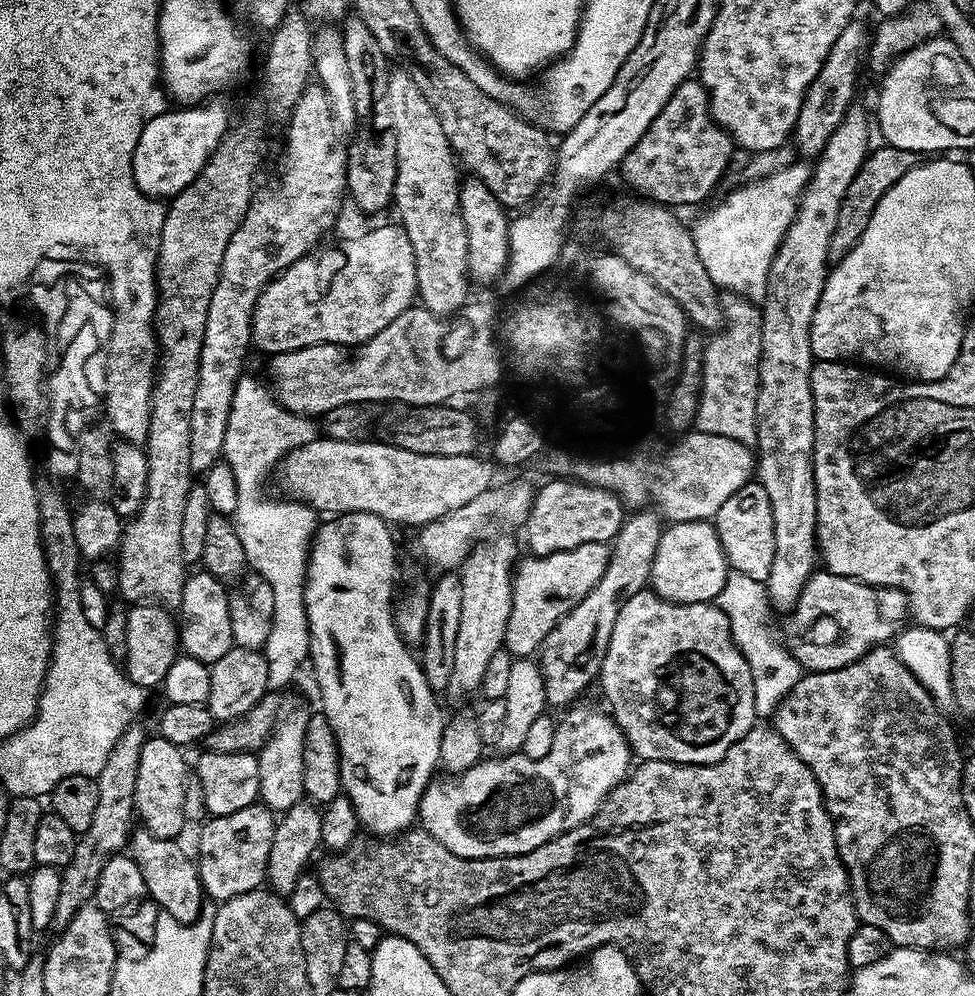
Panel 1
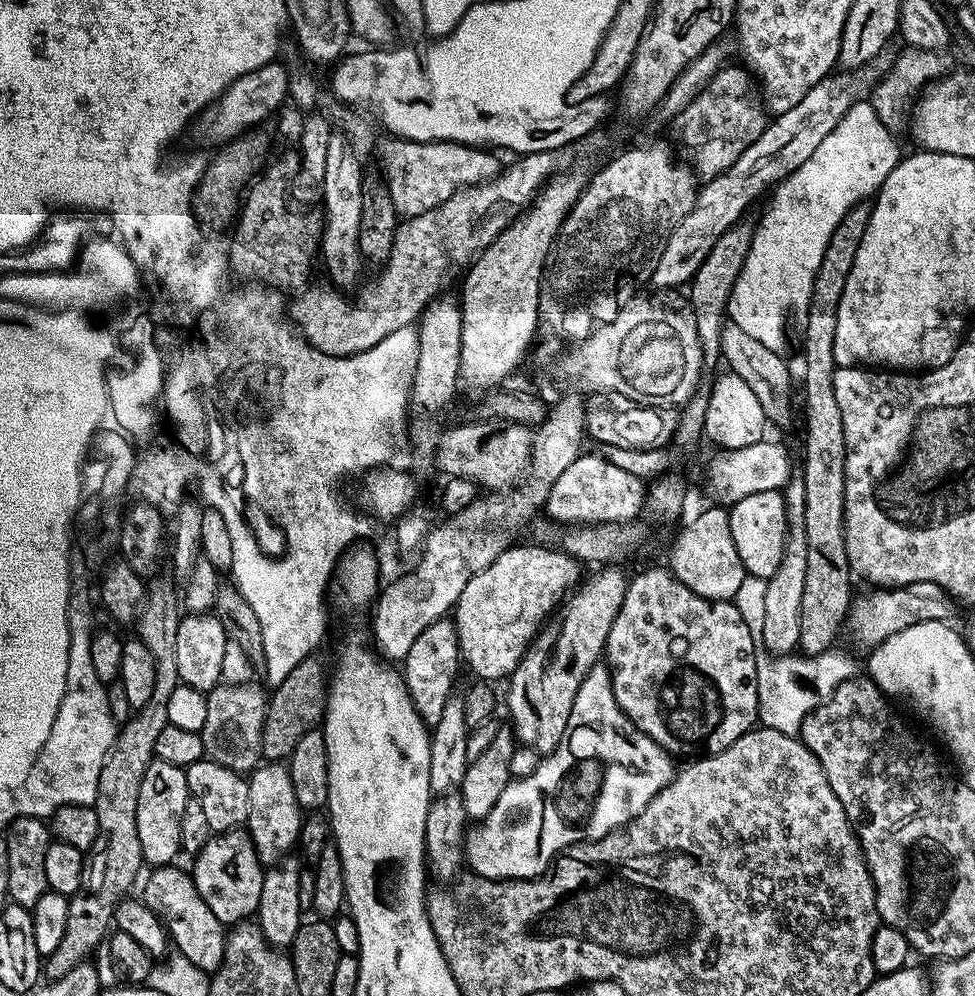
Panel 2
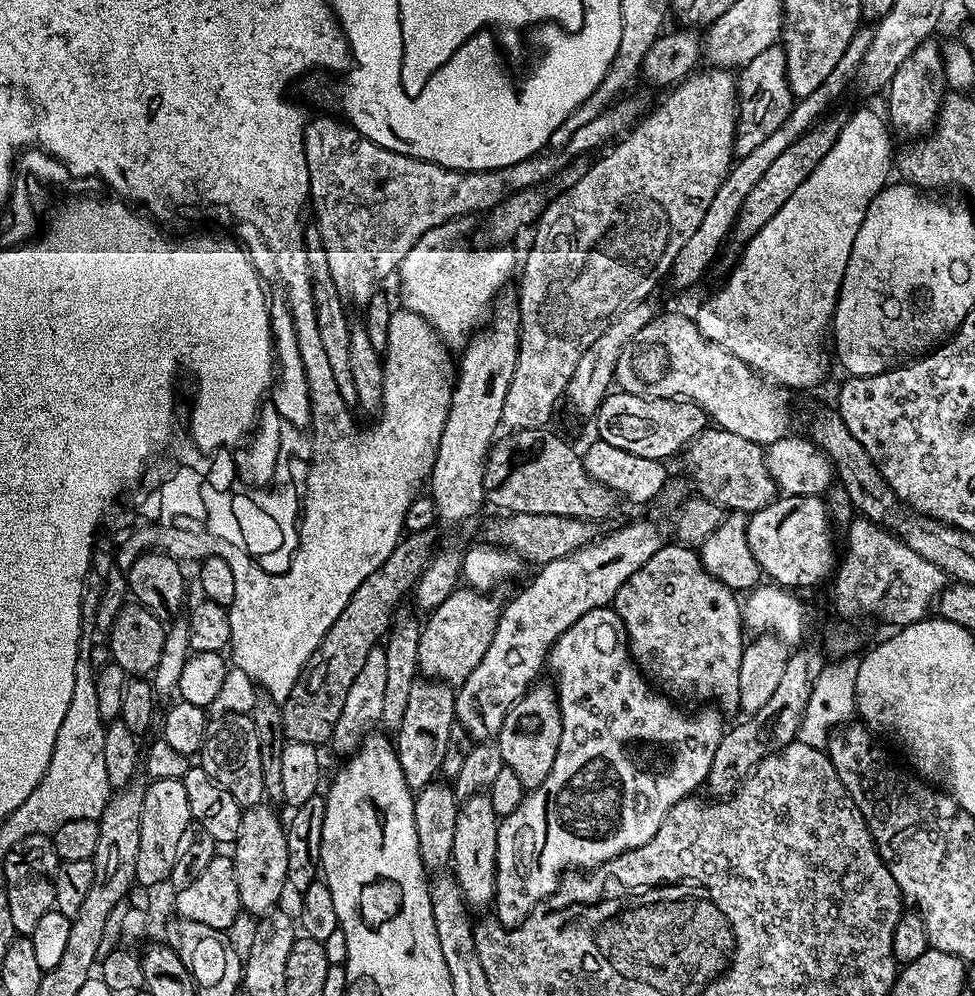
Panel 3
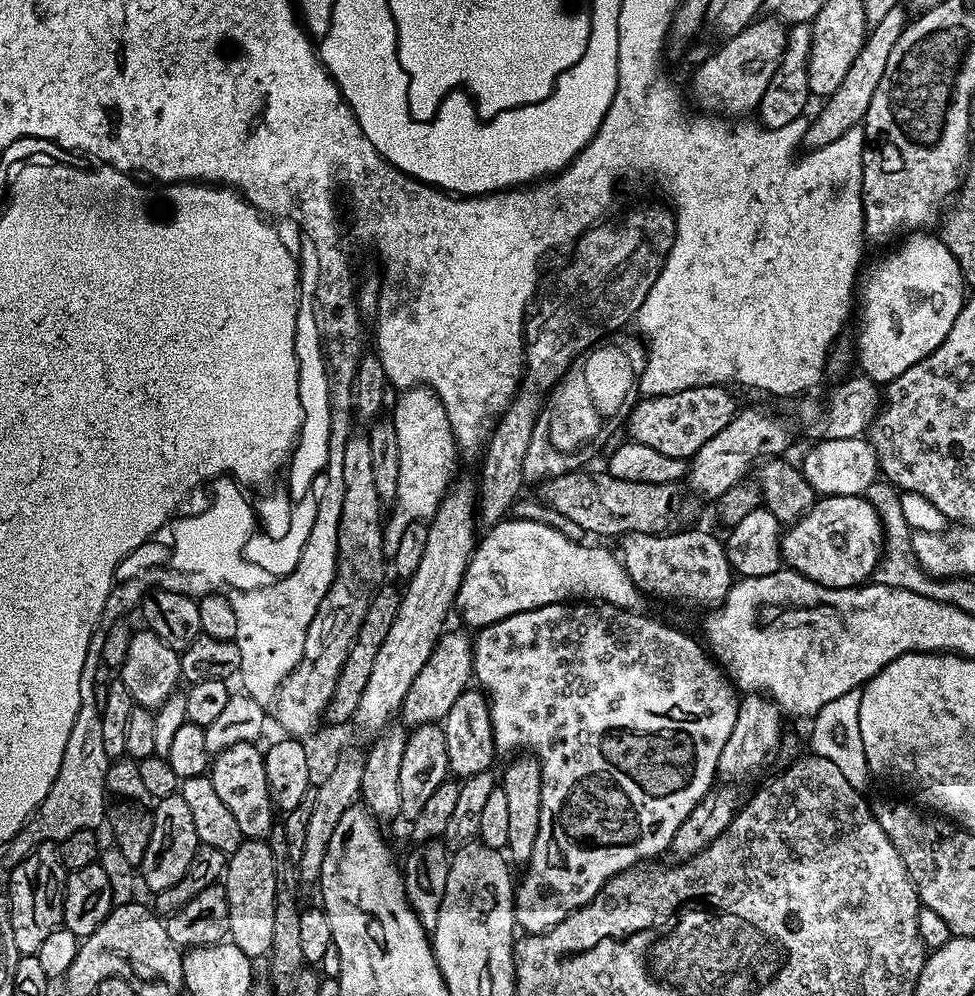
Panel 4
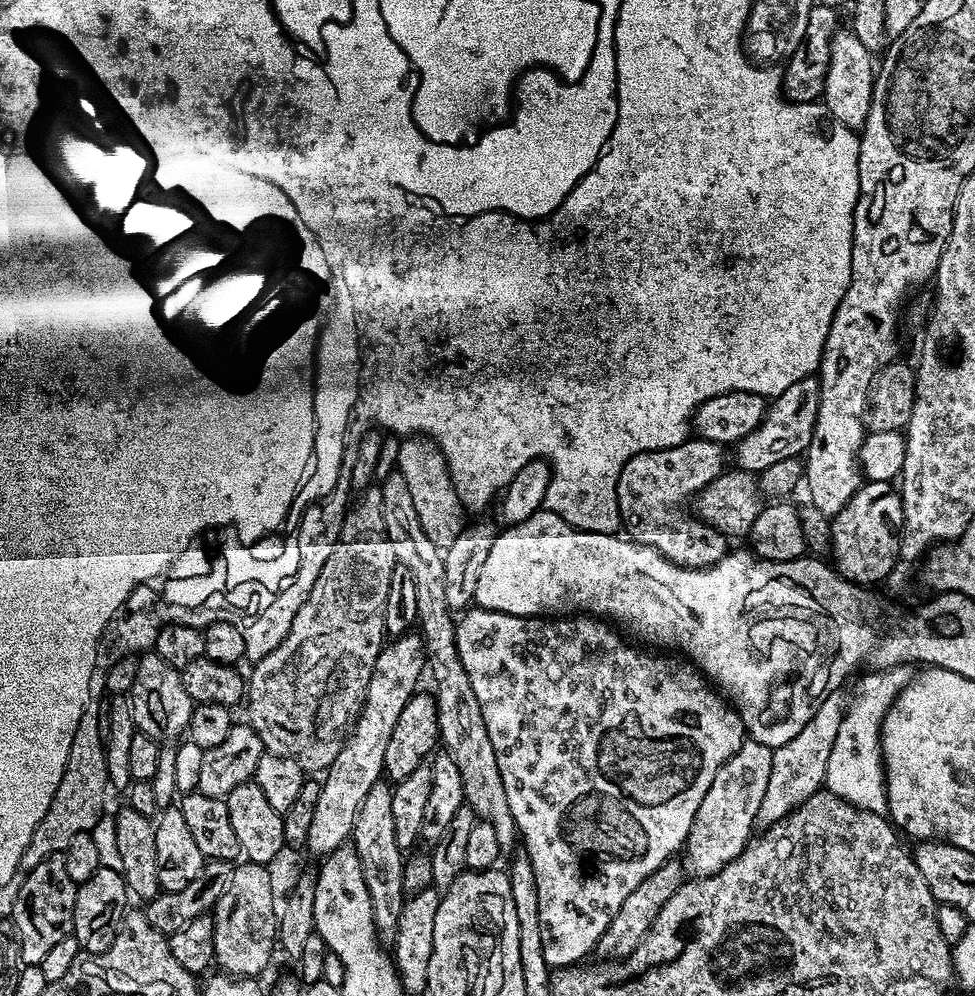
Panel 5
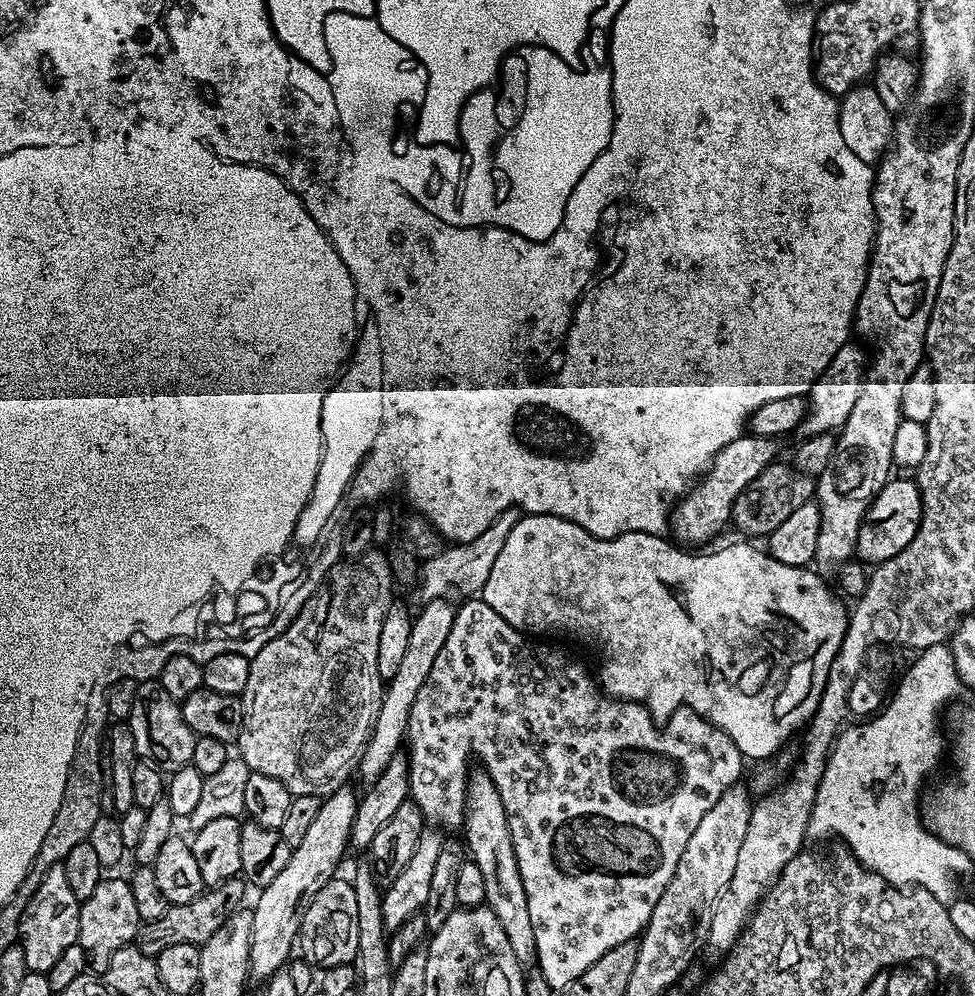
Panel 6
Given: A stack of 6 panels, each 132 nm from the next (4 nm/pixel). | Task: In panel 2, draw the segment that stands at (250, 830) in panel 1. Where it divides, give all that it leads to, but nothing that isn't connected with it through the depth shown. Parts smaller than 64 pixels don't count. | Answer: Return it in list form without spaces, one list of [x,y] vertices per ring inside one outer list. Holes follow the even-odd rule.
[[[247,831],[215,833],[206,846],[195,853],[194,860],[196,865],[190,868],[192,881],[196,884],[198,894],[202,894],[202,902],[210,906],[214,918],[221,920],[225,926],[235,926],[257,915],[266,868],[260,863]]]

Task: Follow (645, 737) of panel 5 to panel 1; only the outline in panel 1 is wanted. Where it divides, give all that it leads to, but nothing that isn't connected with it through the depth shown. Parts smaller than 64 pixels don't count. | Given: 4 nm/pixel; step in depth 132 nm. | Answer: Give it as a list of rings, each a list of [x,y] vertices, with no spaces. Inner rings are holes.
[[[572,706],[565,711],[568,713],[565,714],[564,721],[561,719],[556,725],[554,746],[550,746],[550,754],[546,754],[546,758],[532,760],[529,756],[523,754],[504,754],[496,758],[500,760],[481,759],[480,763],[475,764],[470,770],[459,774],[452,774],[444,778],[448,780],[433,778],[426,786],[426,790],[423,794],[420,795],[418,820],[424,831],[431,834],[438,842],[442,842],[442,846],[446,846],[446,850],[450,850],[462,858],[466,858],[467,860],[485,860],[491,856],[517,856],[518,854],[526,854],[530,850],[534,850],[546,842],[550,842],[555,836],[560,836],[564,832],[578,827],[579,824],[585,824],[585,822],[600,809],[605,798],[616,789],[616,785],[621,784],[624,777],[628,775],[634,764],[634,753],[632,749],[628,747],[628,739],[625,738],[622,734],[622,730],[607,711],[595,712],[592,708],[580,707],[581,706]]]

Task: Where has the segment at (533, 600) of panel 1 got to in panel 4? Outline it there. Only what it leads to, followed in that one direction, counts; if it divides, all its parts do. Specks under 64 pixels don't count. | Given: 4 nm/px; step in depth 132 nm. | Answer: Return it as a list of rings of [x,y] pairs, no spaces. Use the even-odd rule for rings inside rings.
[[[445,631],[440,641],[434,646],[430,658],[426,658],[426,666],[422,666],[414,682],[410,682],[410,690],[406,690],[406,698],[398,710],[399,719],[409,729],[417,728],[419,724],[435,724],[443,721],[450,706],[454,706],[454,702],[458,702],[458,698],[469,687],[474,676],[472,640],[467,636],[469,633],[464,632]]]

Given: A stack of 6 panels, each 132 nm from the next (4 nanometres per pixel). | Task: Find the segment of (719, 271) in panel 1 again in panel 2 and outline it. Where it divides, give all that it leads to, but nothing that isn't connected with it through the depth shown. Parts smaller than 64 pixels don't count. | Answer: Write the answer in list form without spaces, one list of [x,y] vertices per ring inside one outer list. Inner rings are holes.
[[[871,102],[855,104],[850,106],[850,110],[846,110],[842,122],[838,122],[838,126],[834,126],[834,130],[826,134],[818,150],[814,150],[814,154],[810,154],[810,158],[806,158],[806,162],[802,162],[802,166],[794,170],[792,176],[775,185],[771,193],[772,205],[761,218],[760,224],[758,220],[755,225],[746,266],[742,266],[742,274],[738,274],[738,282],[734,282],[734,290],[728,299],[726,316],[731,323],[738,325],[745,334],[750,334],[750,338],[762,342],[762,346],[766,346],[771,352],[785,351],[788,315],[791,312],[803,314],[808,311],[814,278],[818,274],[818,266],[822,266],[822,254],[826,254],[826,246],[834,230],[838,230],[842,218],[846,218],[846,214],[856,205],[875,197],[886,182],[890,170],[894,170],[894,166],[900,163],[902,151],[896,145],[896,140],[894,133],[886,130],[882,122],[878,122],[878,114],[874,114]]]

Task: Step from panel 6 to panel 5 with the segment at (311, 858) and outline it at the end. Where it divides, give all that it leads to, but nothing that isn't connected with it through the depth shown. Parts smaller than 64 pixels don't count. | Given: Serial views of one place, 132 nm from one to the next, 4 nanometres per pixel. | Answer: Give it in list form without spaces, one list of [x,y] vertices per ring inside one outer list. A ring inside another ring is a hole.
[[[419,635],[395,637],[381,648],[378,662],[374,662],[374,674],[370,674],[370,686],[366,690],[362,710],[342,750],[338,750],[338,758],[334,758],[332,765],[326,769],[321,783],[321,793],[314,809],[314,818],[311,819],[306,847],[316,858],[329,856],[334,850],[349,843],[360,804],[374,785],[381,783],[384,776],[386,746],[390,742],[390,734],[394,734],[398,714],[402,714],[402,706],[406,706],[408,699],[416,695],[416,683],[425,672],[424,641]]]

